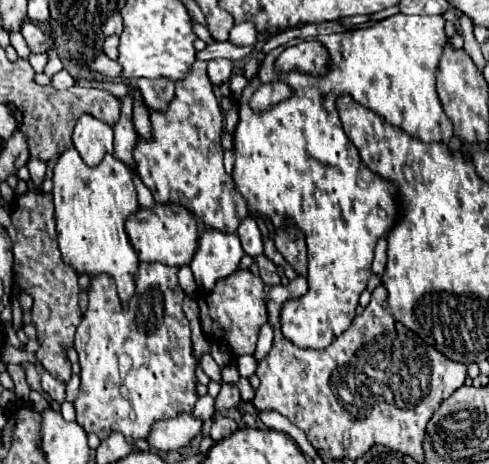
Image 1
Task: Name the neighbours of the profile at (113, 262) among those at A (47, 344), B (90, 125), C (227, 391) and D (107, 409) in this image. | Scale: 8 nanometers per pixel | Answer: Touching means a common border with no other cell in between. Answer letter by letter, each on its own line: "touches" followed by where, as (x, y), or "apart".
A: touches (58, 243)
B: touches (85, 162)
C: apart
D: touches (115, 284)

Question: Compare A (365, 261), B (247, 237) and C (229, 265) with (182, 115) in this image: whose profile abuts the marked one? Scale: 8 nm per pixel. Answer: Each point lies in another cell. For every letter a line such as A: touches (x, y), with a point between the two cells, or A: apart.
A: touches (241, 194)
B: touches (241, 221)
C: touches (219, 230)

